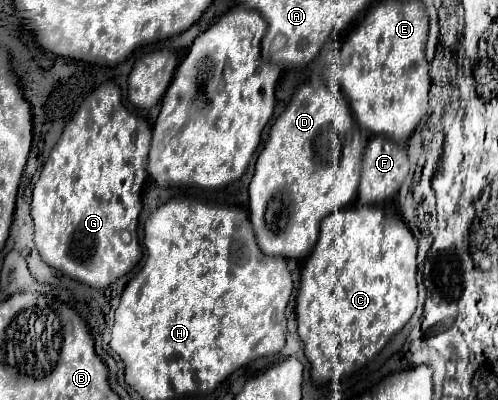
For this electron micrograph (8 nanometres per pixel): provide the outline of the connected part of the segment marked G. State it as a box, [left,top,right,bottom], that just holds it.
[32,83,150,287]

